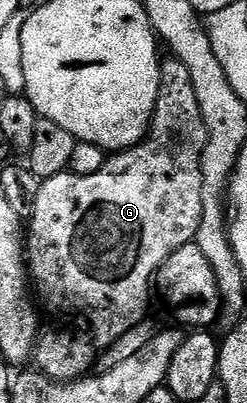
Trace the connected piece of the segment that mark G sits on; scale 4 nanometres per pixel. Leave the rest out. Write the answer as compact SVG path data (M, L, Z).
M171 55L168 56L168 61L166 58L162 62L161 84L159 98L155 104L155 116L151 119L151 127L147 131L147 136L139 144L131 149L125 149L108 156L104 165L95 174L79 175L68 171L61 175L48 177L40 184L35 202L32 203L32 213L25 225L25 260L30 280L33 282L34 292L35 289L39 292L40 298L38 297L38 300L40 302L43 300L51 308L52 315L63 324L63 329L67 332L44 332L40 336L33 354L33 361L34 364L39 364L37 369L42 376L56 383L72 383L87 377L94 370L91 368L95 364L97 366L100 364L103 354L110 349L111 345L117 343L117 339L121 339L121 335L125 335L148 316L147 300L153 297L155 274L159 272L165 259L169 259L169 255L173 255L173 251L192 244L198 238L203 218L203 156L206 146L207 128L203 112L197 101L197 91L191 82L189 67L185 67L185 63L181 63L178 58Z

